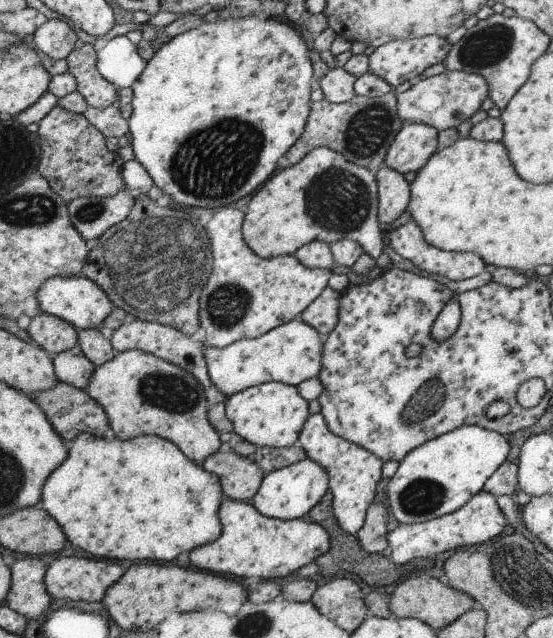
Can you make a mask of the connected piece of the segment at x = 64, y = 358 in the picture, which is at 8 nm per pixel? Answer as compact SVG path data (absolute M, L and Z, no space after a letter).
M77 344L69 350L52 356L52 361L59 382L70 384L82 391L88 386L96 370Z

